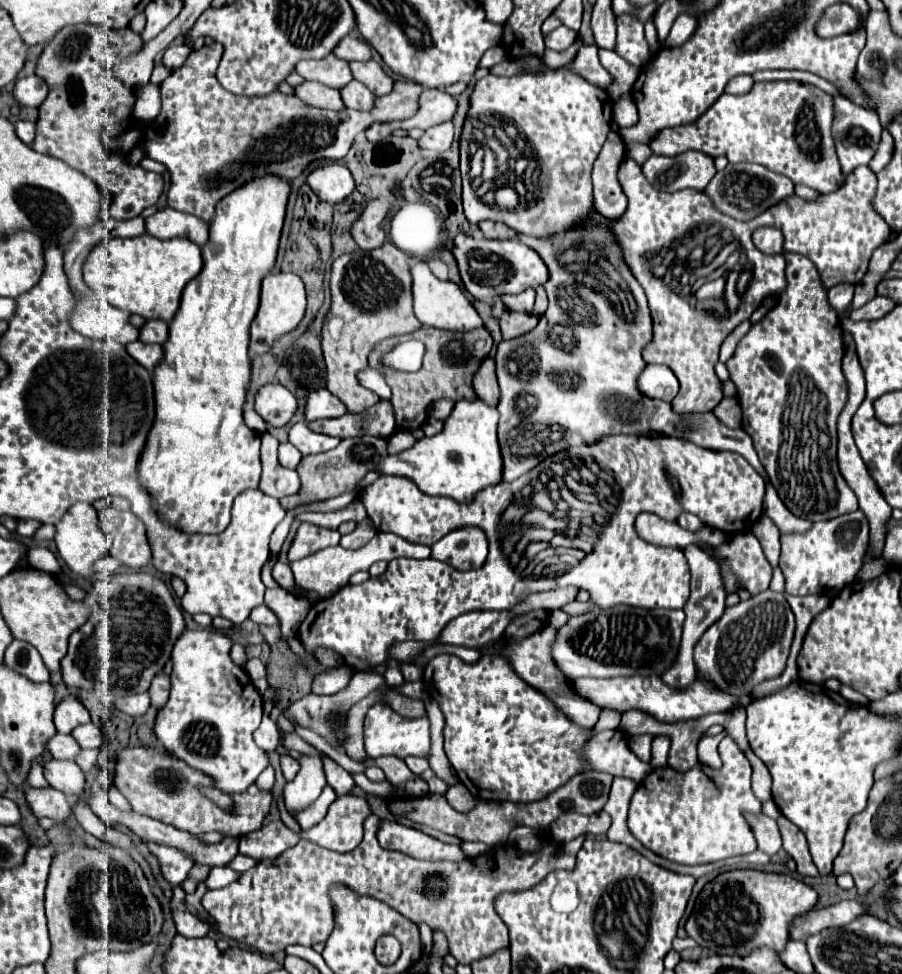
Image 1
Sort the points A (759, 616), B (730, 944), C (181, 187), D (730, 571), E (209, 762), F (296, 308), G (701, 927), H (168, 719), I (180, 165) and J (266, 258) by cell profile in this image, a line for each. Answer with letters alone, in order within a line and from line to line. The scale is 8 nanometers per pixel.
A
B G
C I
D
E H
F
J

